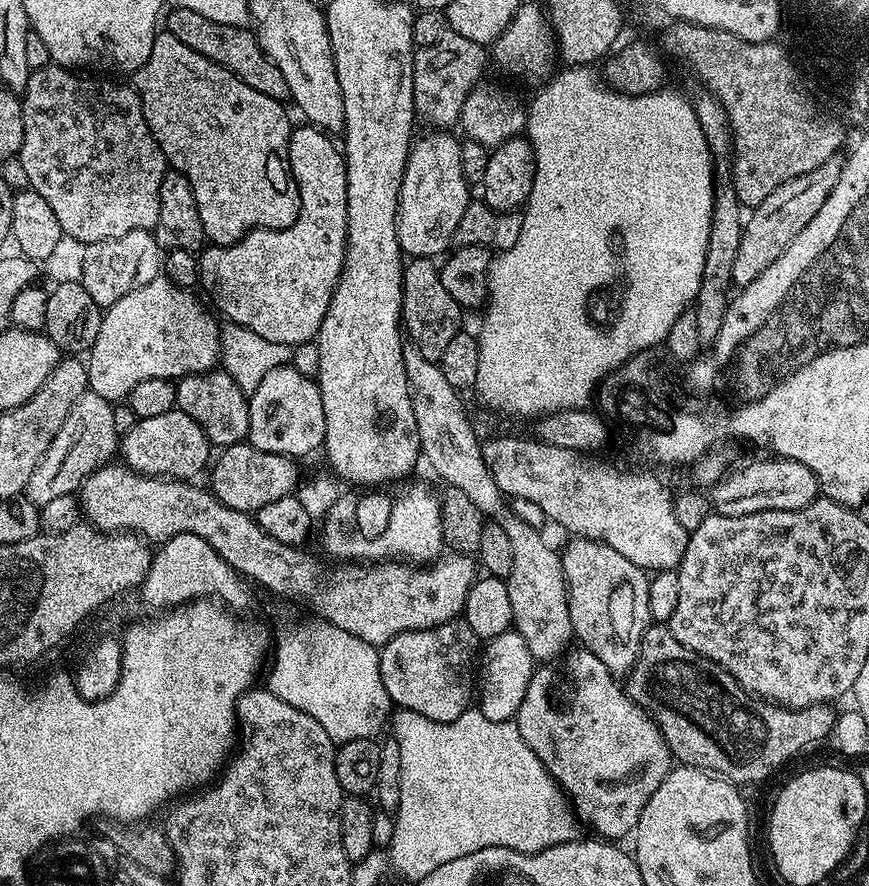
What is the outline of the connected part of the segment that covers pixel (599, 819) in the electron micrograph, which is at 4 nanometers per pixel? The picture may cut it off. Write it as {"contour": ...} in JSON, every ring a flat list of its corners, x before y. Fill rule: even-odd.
{"contour":[[576,646,576,649,565,651,561,662,557,668,548,668,552,666,540,666,533,671,530,678,530,686,526,686,526,698,522,698,522,706,516,711,514,723,518,726,518,730,522,734,522,738,526,742,526,746,530,746,530,750,534,750,534,754,542,762,542,766,551,774,553,780,560,785,561,789,566,793,581,825,589,824,593,828,597,837,603,838,608,842,623,841,623,836,631,837,635,833,638,822,642,818,642,810,646,806,646,802,650,802,650,798,654,794,654,790,658,790,658,786,668,776,674,767,674,757,671,750,666,746,662,746,659,739,652,740,652,736,648,732,644,732,644,720,646,721,646,713,644,709,639,708,637,704,631,700,627,691,622,687,617,677,606,666,602,666,602,662,598,662,598,658,594,658,594,654,589,648]]}

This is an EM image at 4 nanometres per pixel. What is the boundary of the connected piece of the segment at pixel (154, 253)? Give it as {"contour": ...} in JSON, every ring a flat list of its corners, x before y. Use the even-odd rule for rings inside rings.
{"contour":[[130,230,130,234,122,234,113,240,87,245,83,252,78,279,86,286,90,298,94,298,94,302,98,302,104,310,118,302,118,298,130,294,130,290,146,286,146,282,162,272,162,250,149,230]]}

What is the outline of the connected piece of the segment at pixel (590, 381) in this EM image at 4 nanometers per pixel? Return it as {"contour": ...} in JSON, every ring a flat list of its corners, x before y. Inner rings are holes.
{"contour":[[568,66,563,70,565,72,557,71,541,87,545,88,526,108,526,139,533,144,536,159,534,186,522,212,524,221,518,242,499,253,492,261,492,269,488,271,488,303,482,312,484,325,478,331,480,349,474,392,480,395,482,403,500,412,509,412,512,416,543,418,550,412,584,408,605,376,622,367,639,352,655,349,667,341,670,326,674,326,679,316,689,311,695,301,698,286,702,282,702,266,706,266,706,246,710,238,712,207,716,197,714,161,706,146,702,126,698,126,692,104,684,101,678,93,665,90,643,92,641,96,617,92,615,88,606,86,597,69,592,66]]}

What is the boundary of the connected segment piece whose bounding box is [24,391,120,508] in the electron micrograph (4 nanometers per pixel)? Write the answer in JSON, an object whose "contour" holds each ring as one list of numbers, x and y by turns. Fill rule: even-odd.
{"contour":[[87,391,76,397,70,410,65,413,54,442,47,448,46,456,30,474,24,494,32,504,41,508,59,496,74,494,86,477,117,455,120,437,115,429,113,410,111,401,93,392]]}

